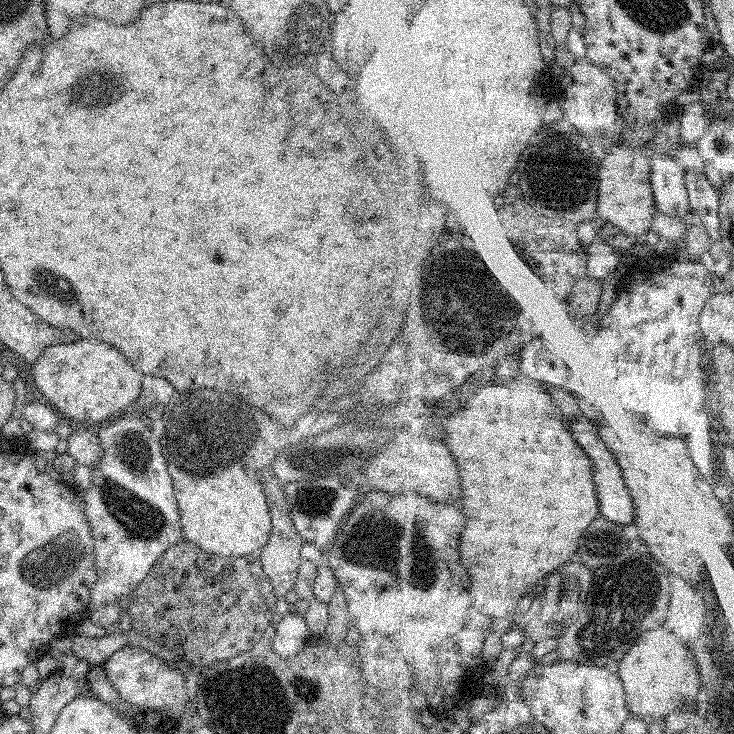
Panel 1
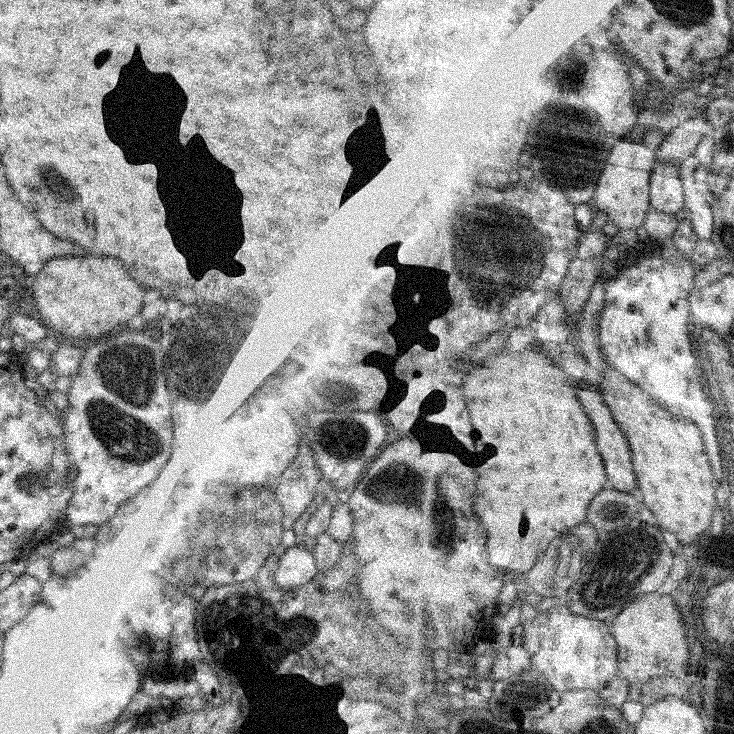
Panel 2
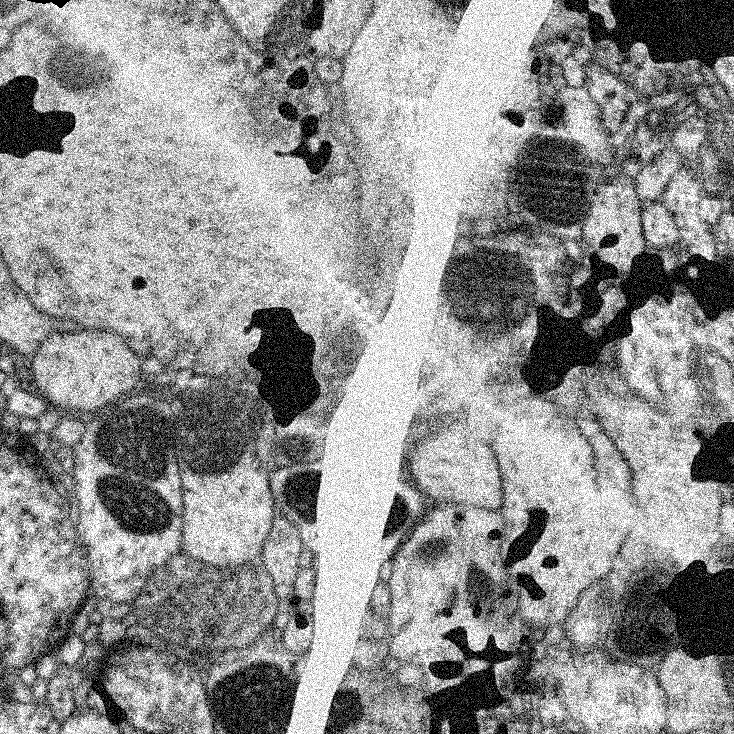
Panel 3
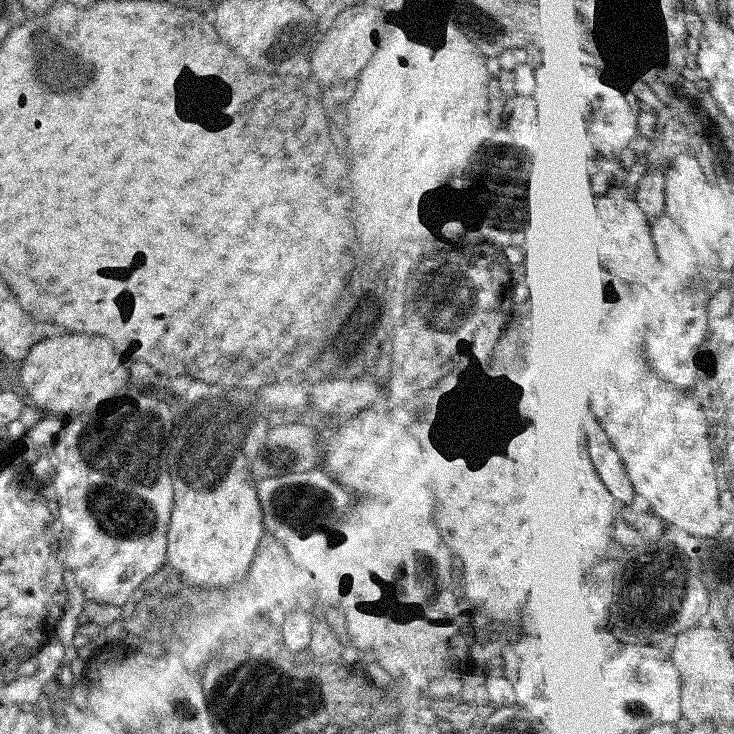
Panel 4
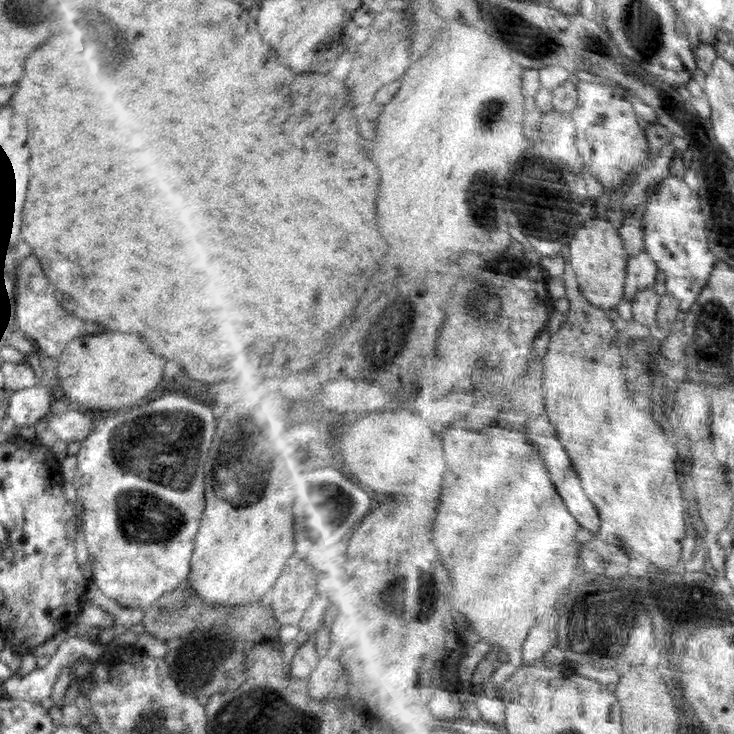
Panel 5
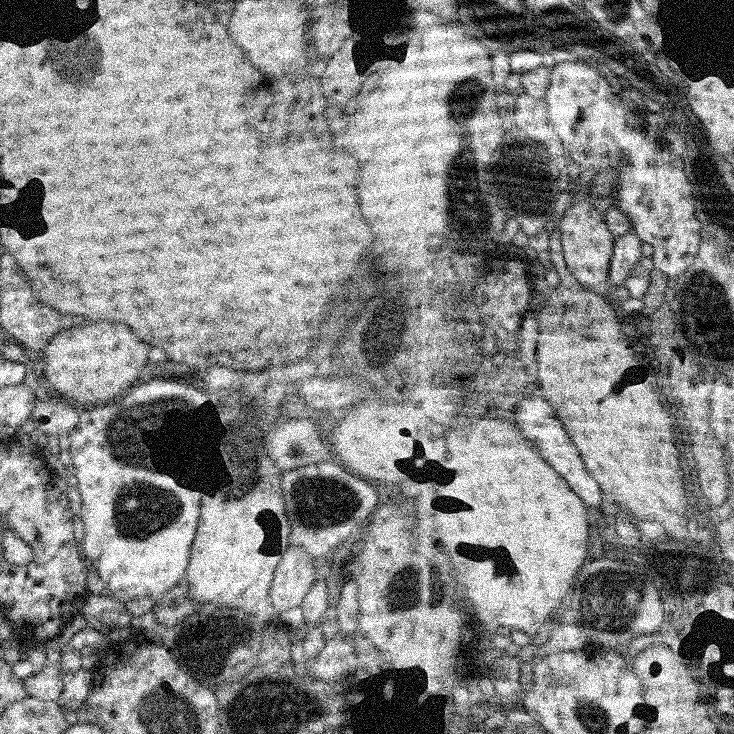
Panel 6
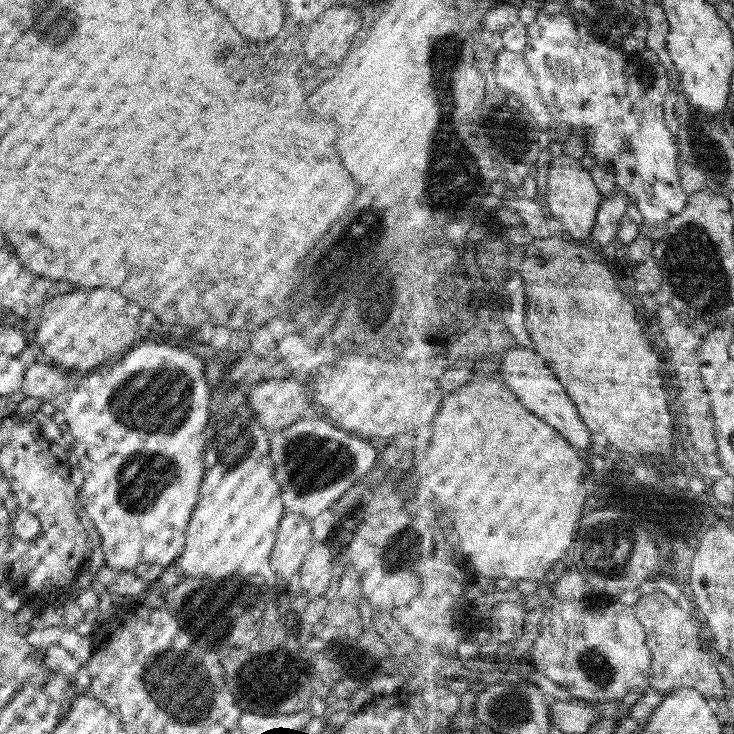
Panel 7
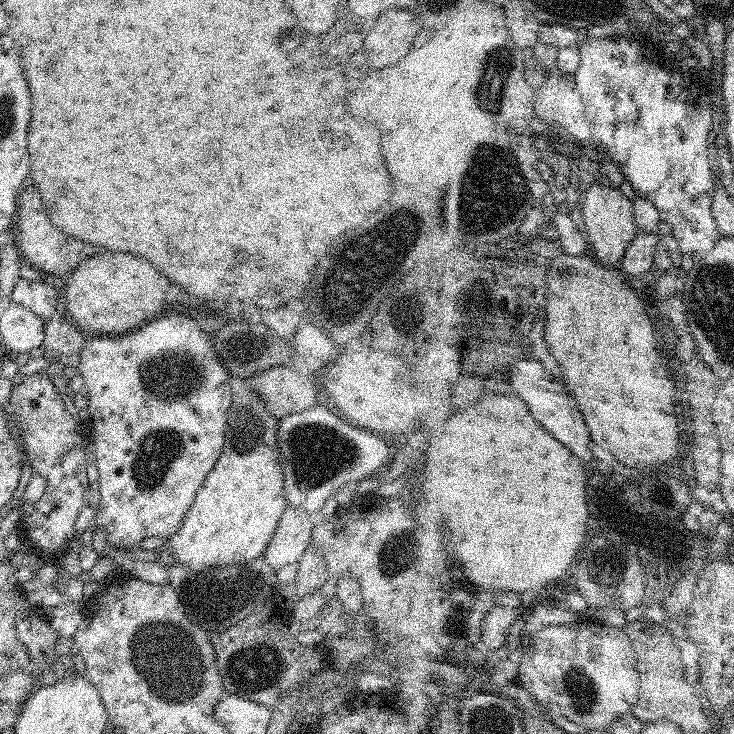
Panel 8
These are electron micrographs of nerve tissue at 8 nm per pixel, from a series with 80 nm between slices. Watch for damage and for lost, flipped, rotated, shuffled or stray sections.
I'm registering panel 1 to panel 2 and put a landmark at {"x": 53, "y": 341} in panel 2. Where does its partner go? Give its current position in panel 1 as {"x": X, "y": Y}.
{"x": 61, "y": 423}

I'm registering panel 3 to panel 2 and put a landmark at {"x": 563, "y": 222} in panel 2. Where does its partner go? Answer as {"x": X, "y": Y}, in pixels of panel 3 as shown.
{"x": 558, "y": 258}

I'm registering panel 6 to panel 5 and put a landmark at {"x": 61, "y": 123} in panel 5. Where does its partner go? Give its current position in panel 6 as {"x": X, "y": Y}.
{"x": 30, "y": 120}

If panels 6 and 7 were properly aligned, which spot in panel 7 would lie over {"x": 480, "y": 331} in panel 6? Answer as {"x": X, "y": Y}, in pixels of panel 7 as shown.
{"x": 472, "y": 284}

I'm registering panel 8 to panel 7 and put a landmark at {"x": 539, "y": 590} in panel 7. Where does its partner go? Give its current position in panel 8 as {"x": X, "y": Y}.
{"x": 536, "y": 604}

